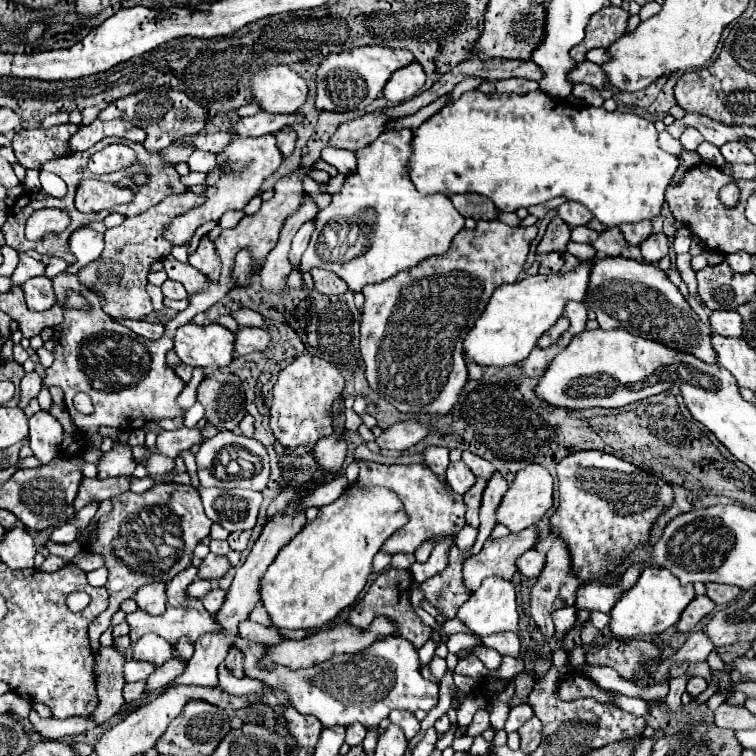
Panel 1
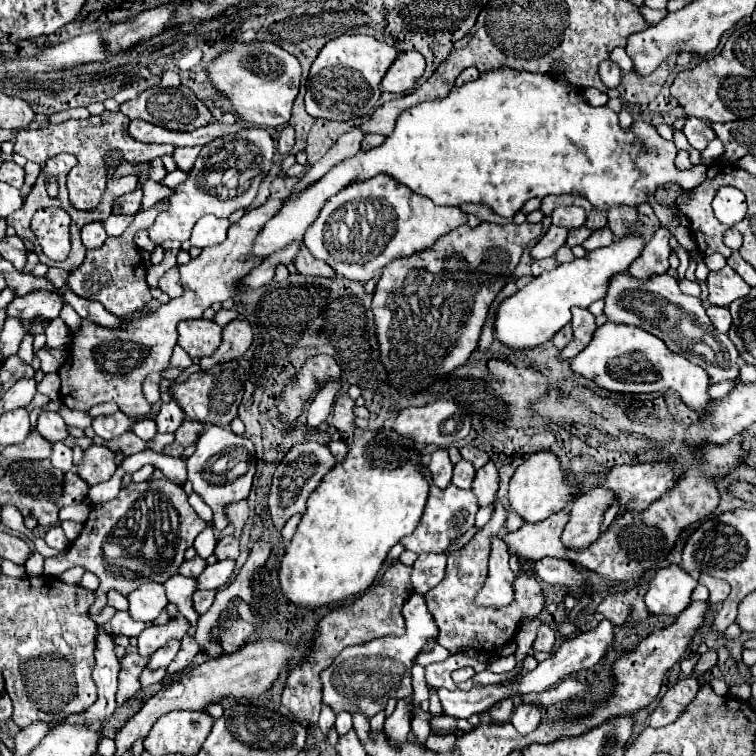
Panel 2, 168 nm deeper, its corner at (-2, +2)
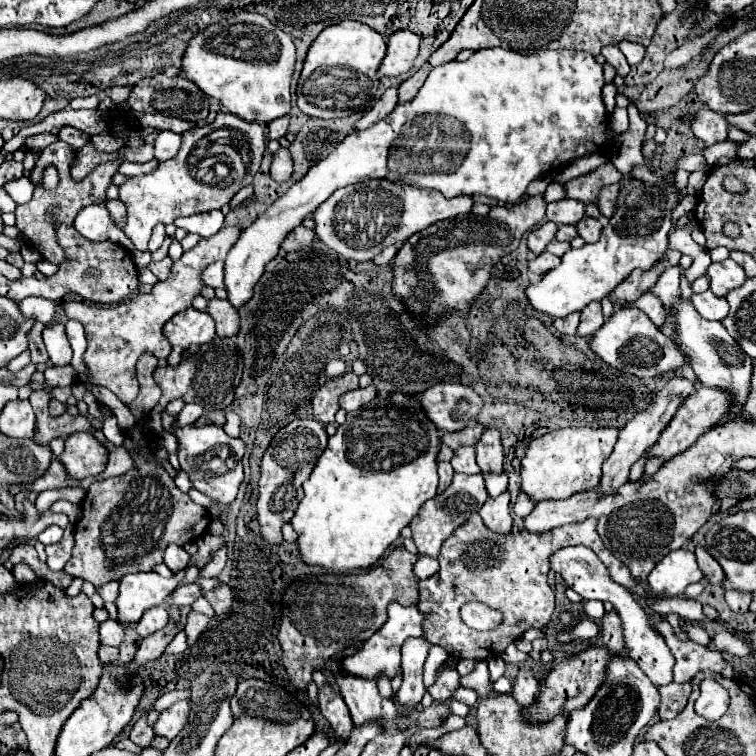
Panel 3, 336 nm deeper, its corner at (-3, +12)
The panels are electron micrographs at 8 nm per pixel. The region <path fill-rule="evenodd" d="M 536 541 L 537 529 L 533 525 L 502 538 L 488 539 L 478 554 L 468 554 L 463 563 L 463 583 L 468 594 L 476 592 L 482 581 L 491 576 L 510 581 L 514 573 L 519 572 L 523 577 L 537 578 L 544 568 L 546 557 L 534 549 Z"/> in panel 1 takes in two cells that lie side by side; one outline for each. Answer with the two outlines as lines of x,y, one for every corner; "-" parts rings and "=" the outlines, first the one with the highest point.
533,525
521,532
511,533
502,538
488,539
478,554
468,554
463,563
463,583
468,594
476,592
482,581
491,576
510,581
514,573
517,572
516,560
520,555
524,555
524,552
534,549
536,541
537,529
=
531,549
531,551
524,552
524,555
520,555
519,559
516,560
517,572
523,577
537,578
544,568
545,561
545,554

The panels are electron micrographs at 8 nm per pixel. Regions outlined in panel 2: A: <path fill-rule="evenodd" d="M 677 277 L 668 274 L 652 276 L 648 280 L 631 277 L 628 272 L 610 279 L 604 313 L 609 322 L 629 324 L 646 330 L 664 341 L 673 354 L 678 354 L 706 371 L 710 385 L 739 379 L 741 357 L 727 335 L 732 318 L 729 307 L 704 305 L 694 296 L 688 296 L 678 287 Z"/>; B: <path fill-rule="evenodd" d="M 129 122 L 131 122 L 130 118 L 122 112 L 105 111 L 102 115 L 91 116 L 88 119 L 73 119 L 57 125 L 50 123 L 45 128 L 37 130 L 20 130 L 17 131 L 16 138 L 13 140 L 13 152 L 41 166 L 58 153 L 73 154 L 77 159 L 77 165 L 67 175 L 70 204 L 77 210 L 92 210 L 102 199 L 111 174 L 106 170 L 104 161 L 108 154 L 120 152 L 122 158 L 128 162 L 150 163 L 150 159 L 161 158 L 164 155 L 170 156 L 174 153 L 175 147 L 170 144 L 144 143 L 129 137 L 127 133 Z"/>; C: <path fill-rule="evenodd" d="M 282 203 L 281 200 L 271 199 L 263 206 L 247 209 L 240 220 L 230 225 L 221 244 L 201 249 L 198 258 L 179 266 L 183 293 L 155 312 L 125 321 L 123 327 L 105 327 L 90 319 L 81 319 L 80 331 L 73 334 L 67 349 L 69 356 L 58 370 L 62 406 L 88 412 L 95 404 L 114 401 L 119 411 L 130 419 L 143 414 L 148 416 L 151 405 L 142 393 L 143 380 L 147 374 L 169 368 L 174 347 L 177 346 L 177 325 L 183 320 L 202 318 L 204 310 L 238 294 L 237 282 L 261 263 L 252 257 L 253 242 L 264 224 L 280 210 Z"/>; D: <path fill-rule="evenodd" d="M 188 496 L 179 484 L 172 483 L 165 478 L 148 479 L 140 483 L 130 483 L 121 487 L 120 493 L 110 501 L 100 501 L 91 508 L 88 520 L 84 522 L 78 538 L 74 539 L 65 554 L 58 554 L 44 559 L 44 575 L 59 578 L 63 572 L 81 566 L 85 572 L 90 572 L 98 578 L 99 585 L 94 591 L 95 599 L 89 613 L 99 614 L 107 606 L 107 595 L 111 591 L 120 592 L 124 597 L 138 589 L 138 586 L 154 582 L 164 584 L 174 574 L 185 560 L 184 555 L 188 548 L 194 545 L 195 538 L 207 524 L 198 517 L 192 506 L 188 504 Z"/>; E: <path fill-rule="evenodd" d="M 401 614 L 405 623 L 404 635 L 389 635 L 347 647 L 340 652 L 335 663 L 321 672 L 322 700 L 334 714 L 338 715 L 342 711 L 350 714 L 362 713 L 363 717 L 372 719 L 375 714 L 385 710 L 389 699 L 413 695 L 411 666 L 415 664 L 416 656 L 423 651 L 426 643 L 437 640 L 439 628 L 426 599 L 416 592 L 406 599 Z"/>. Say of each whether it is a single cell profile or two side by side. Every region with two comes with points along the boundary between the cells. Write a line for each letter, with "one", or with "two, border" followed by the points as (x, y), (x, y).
A: two, border (706, 305), (704, 309), (709, 321), (726, 334)
B: one
C: one
D: one
E: one

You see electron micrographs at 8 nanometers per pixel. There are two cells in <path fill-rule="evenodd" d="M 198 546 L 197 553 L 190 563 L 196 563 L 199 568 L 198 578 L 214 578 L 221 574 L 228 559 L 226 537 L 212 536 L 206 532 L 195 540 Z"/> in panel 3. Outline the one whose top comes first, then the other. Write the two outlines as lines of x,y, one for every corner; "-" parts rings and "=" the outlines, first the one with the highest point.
206,532
195,540
198,546
197,553
191,558
190,563
196,563
200,569
211,561
220,548
226,547
226,537
212,536
=
226,547
220,548
218,552
213,555
210,562
199,569
198,578
214,578
221,574
221,570
225,568
228,559
228,550

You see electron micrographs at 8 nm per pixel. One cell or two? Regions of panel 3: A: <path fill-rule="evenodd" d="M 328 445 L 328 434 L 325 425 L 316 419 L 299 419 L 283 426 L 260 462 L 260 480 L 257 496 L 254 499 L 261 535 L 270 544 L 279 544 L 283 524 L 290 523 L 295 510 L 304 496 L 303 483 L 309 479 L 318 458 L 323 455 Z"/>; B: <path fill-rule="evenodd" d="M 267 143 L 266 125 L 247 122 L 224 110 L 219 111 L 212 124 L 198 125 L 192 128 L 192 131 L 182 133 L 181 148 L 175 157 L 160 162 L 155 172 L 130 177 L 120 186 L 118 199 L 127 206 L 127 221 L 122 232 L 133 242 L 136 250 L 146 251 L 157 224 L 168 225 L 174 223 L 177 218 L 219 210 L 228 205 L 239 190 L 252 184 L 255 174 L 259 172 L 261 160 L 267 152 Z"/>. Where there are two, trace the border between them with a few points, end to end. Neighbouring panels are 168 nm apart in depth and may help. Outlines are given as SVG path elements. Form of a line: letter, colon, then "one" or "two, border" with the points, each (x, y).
A: one
B: one

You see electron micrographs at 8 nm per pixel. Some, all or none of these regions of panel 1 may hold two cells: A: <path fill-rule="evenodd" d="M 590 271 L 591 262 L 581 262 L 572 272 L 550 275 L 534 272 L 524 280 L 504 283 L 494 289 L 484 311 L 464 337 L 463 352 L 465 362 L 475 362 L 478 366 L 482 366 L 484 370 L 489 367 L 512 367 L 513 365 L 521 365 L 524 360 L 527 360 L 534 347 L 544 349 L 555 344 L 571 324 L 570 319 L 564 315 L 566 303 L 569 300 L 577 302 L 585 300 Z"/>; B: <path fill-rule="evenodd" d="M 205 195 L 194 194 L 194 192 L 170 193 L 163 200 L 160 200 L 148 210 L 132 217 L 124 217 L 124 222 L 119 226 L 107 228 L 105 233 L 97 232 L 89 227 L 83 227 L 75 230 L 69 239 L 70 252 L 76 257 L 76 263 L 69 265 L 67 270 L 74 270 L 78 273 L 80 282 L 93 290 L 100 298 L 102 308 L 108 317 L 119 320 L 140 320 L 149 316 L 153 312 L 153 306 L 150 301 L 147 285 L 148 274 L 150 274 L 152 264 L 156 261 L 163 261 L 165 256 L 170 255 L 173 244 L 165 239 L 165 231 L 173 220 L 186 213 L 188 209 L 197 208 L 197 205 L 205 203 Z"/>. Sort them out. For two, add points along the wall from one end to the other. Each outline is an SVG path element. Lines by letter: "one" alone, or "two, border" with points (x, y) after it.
A: two, border (563, 315), (536, 341), (536, 346)
B: two, border (103, 233), (104, 245), (101, 253), (96, 259), (83, 265), (77, 272)

